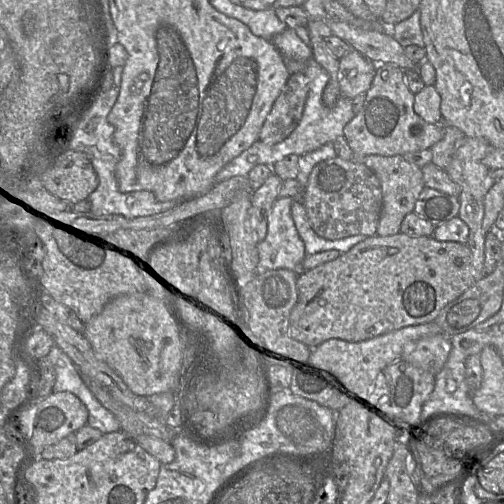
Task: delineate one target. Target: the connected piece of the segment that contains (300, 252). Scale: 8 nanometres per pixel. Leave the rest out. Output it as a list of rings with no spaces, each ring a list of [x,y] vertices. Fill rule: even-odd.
[[[289,196],[274,201],[268,214],[266,237],[257,246],[259,262],[256,274],[276,269],[299,271],[306,252],[291,215],[293,202]]]

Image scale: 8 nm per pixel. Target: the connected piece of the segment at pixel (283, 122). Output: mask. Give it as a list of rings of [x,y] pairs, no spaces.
[[[303,72],[290,74],[261,128],[263,143],[277,144],[292,133],[302,117],[308,91],[309,79]]]

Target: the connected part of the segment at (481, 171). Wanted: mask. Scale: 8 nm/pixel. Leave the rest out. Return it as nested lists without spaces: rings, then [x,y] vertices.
[[[466,137],[445,169],[450,178],[461,187],[461,193],[458,197],[460,202],[458,216],[469,227],[467,245],[472,253],[472,266],[477,276],[486,275],[484,273],[484,260],[487,233],[483,229],[484,198],[496,182],[496,179],[492,176],[492,171],[482,163],[482,159],[487,155],[490,148],[490,145],[482,138]]]

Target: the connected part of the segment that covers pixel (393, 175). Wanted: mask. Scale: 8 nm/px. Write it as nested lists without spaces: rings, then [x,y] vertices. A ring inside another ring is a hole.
[[[368,155],[364,157],[364,164],[377,176],[382,190],[383,202],[377,235],[395,235],[400,232],[404,217],[414,211],[416,201],[425,187],[422,170],[409,163],[402,155]]]

